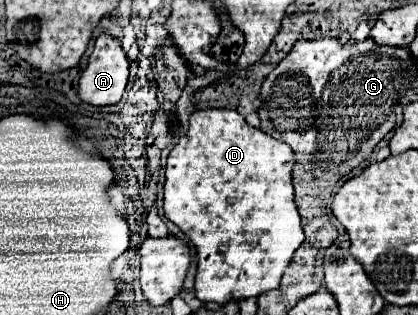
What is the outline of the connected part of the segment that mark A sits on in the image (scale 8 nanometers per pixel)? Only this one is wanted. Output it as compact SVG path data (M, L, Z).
M101 34L95 40L95 48L93 48L93 54L89 56L89 64L81 74L77 94L85 104L111 106L121 100L125 86L127 86L127 78L129 78L129 60L127 60L121 44L115 38L111 38L109 34Z

